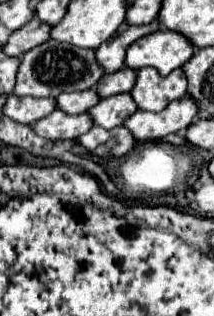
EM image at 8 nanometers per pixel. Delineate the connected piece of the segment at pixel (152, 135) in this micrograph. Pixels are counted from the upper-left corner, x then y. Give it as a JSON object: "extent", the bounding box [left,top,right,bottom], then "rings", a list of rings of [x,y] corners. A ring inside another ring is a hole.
{"extent":[124,95,198,141],"rings":[[[186,95],[182,99],[172,101],[160,113],[136,111],[134,115],[130,115],[130,119],[126,119],[124,125],[134,133],[136,141],[156,141],[170,133],[178,133],[180,129],[190,127],[196,115],[198,115],[198,107]]]}

